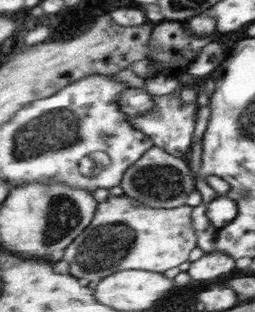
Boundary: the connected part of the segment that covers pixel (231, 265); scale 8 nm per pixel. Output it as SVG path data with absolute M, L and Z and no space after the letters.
M222 252L205 253L203 257L191 263L188 270L192 278L196 280L218 281L218 278L226 278L238 270L236 259Z

